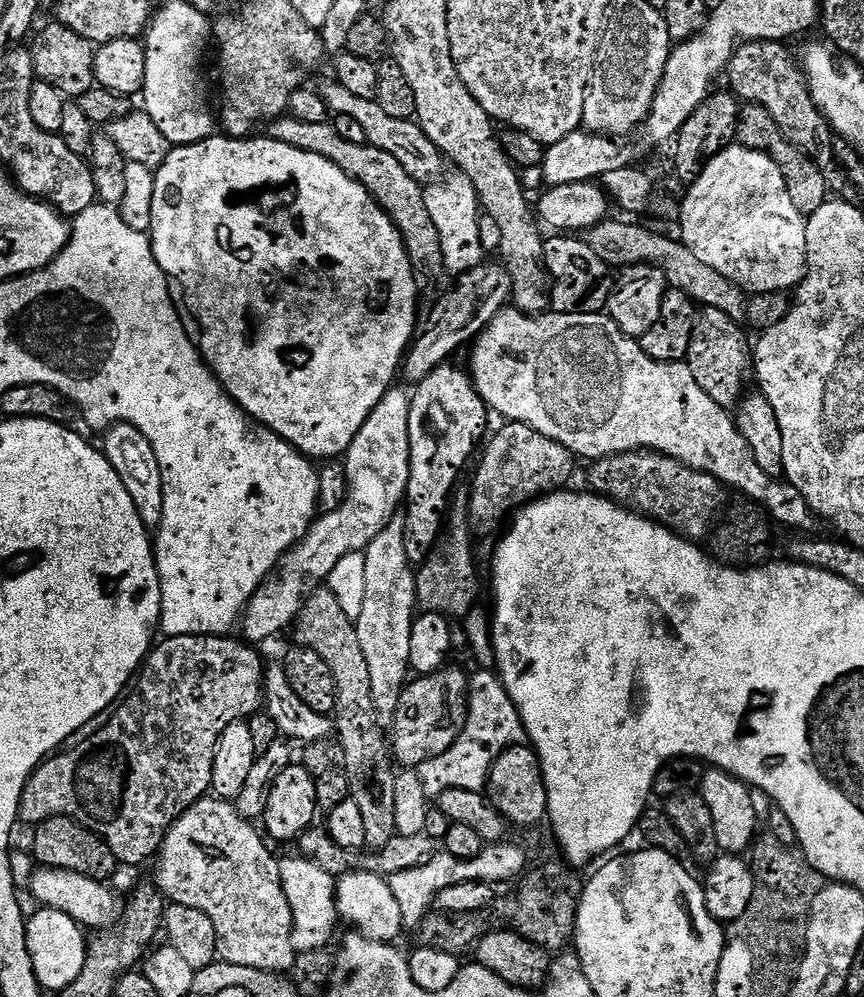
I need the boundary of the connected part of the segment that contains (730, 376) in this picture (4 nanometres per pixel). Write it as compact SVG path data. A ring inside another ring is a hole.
M704 308L692 326L692 341L686 357L688 368L694 374L698 386L702 386L702 390L706 390L706 394L710 394L710 398L714 398L714 402L725 410L735 409L741 403L746 392L744 383L750 380L754 368L750 340L748 344L744 337L745 329L740 327L737 321L722 314L722 310Z

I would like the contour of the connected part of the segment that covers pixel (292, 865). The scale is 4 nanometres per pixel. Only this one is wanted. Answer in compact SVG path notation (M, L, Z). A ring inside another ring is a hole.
M297 858L298 860L280 860L280 883L284 885L286 902L292 911L292 943L297 953L325 947L332 936L332 927L338 924L336 910L336 880L315 859Z

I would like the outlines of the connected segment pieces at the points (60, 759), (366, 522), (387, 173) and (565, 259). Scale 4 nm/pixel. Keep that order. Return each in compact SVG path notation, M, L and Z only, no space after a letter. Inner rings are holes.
M225 634L222 636L169 636L161 639L161 644L159 641L152 651L148 653L138 675L135 677L134 687L119 701L115 711L103 721L105 724L93 736L85 735L83 737L85 740L81 744L73 743L67 750L57 751L55 754L47 757L40 767L32 773L20 799L19 819L23 823L25 820L29 826L35 826L41 824L43 820L47 820L50 816L65 816L74 822L78 822L83 828L89 828L96 836L103 838L121 865L144 864L148 859L151 861L159 853L160 843L164 841L164 836L168 833L173 822L190 805L205 799L206 793L211 789L214 754L216 753L218 738L222 734L222 730L226 730L226 726L230 726L239 720L247 721L261 711L262 697L265 695L266 664L260 661L260 656L252 649L255 647L251 643L245 642L240 638L231 640L232 638L231 635Z
M393 386L366 418L343 461L348 471L348 493L344 496L344 504L313 520L308 533L288 553L283 567L269 576L254 593L242 617L245 641L268 640L278 635L287 624L289 627L300 615L313 589L327 581L324 579L339 569L344 558L363 553L388 521L393 519L395 512L392 511L396 503L399 500L401 503L408 491L411 405L409 393L404 393L399 386Z
M277 118L267 125L267 135L278 142L286 142L298 150L306 150L310 154L322 154L334 166L338 166L346 174L353 176L359 184L376 199L385 214L395 222L402 234L408 257L421 281L436 280L445 275L442 242L438 238L438 228L434 226L434 218L430 218L430 210L426 210L424 188L421 181L410 178L406 170L402 170L402 162L393 160L386 150L373 148L371 144L355 145L346 142L342 134L338 134L335 123L317 124L302 122L293 118Z
M572 234L553 237L553 240L548 238L544 241L544 265L550 277L551 307L558 312L603 313L614 291L614 276L608 264L590 250L583 238Z

